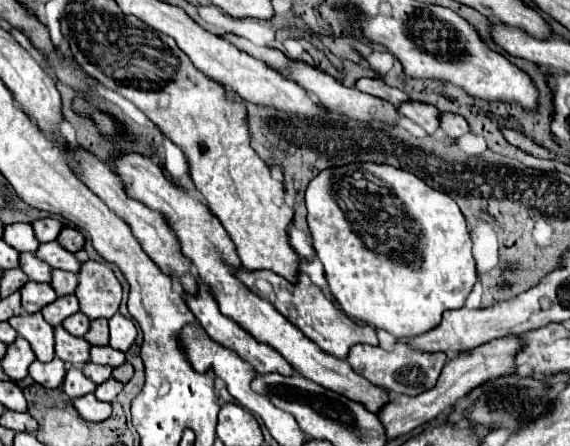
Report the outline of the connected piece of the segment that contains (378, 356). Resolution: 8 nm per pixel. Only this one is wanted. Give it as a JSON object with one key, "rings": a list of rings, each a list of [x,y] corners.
{"rings":[[[397,342],[393,352],[383,350],[381,346],[369,346],[369,344],[357,344],[351,348],[347,362],[351,364],[351,368],[355,372],[359,372],[363,378],[375,382],[381,388],[387,388],[389,392],[395,394],[407,394],[407,396],[415,396],[415,394],[423,394],[427,390],[431,390],[437,384],[437,378],[447,362],[447,354],[445,352],[423,352],[423,350],[415,350],[411,348],[407,342]]]}

